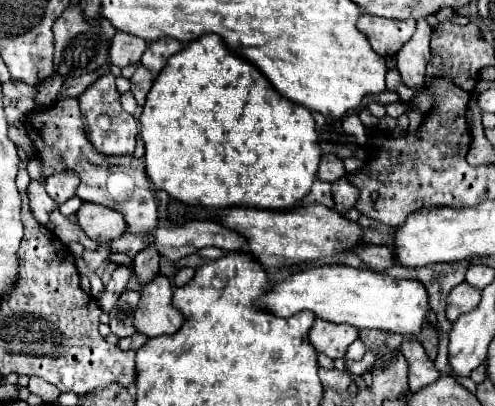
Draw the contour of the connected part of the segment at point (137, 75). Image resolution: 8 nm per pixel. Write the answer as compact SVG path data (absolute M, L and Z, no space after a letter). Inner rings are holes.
M139 67L135 73L133 73L133 77L131 77L131 93L133 93L133 97L135 97L135 101L137 101L137 105L145 105L145 97L147 97L147 93L149 93L149 89L151 89L151 85L153 85L153 73L151 71L147 71L145 67Z

